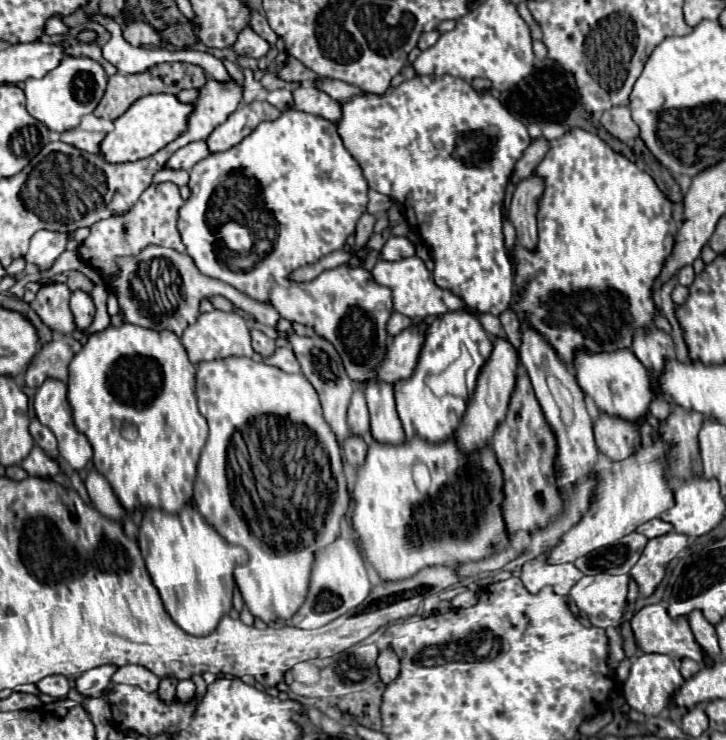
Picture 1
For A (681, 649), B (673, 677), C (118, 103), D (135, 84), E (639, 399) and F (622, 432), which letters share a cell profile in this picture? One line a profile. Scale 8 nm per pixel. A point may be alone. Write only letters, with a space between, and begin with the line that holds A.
A
B
C D
E
F

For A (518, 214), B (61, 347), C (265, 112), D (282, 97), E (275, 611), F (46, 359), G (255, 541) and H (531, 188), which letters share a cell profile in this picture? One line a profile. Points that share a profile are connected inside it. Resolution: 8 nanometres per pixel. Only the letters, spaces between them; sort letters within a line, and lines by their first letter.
A H
B F
C
D
E G

